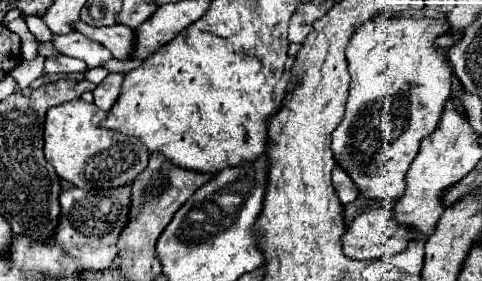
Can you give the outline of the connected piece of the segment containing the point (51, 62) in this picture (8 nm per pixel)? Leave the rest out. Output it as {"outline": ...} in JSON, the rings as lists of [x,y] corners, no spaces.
{"outline":[[[47,57],[45,59],[45,73],[57,73],[57,75],[67,75],[67,73],[79,73],[79,71],[87,71],[85,63],[79,59],[71,59],[71,57]]]}

